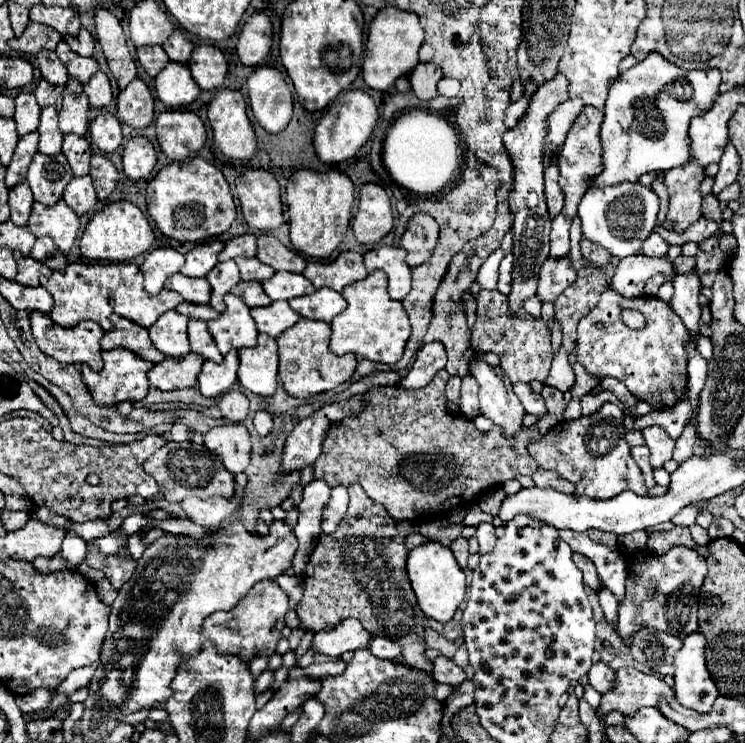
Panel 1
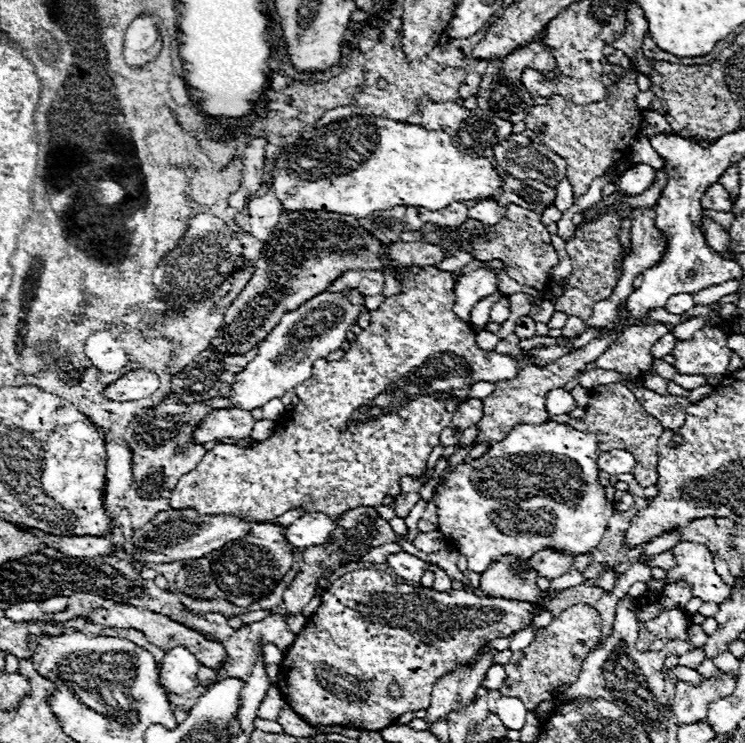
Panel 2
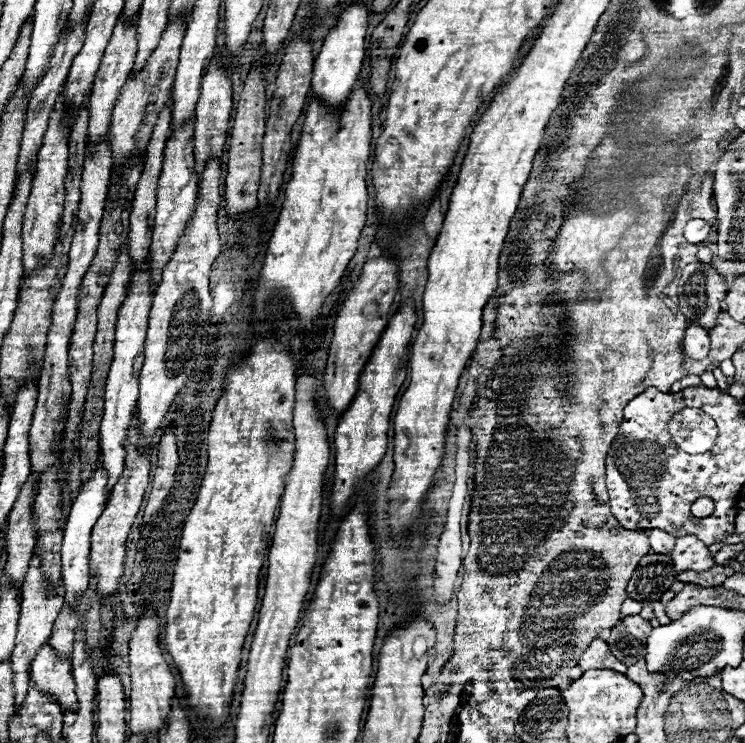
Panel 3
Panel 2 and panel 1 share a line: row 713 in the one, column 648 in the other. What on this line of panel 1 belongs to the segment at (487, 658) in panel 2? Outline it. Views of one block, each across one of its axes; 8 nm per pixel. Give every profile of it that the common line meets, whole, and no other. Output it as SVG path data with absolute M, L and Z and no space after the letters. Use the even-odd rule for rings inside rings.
M648 426L642 430L646 446L650 448L650 464L652 468L662 468L666 460L672 458L674 440L670 440L662 426Z

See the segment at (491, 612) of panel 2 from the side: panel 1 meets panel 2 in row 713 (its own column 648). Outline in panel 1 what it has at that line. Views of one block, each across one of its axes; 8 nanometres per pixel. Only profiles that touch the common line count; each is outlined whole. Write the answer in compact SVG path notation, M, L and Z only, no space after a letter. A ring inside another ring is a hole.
M608 288L600 296L596 308L592 308L590 314L578 322L576 360L594 378L618 378L622 384L626 384L632 396L650 404L652 410L664 410L674 408L688 388L688 342L690 332L676 312L672 312L668 302L656 296L626 298ZM624 308L640 310L646 316L646 326L640 330L628 328L620 318ZM596 322L602 322L604 328L598 330L594 326Z

